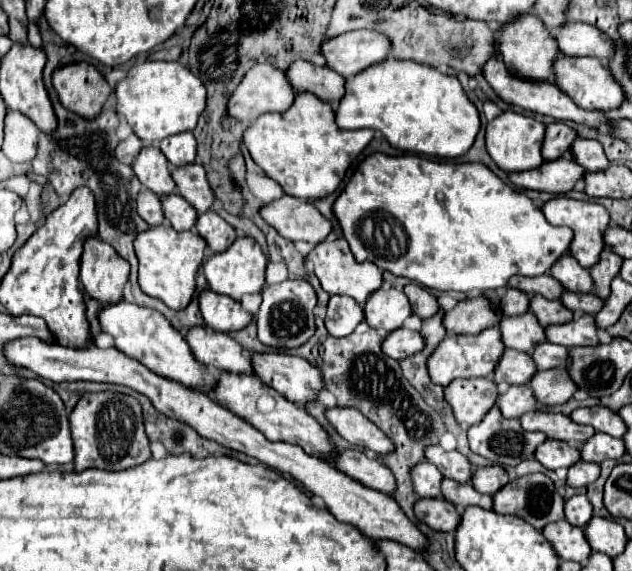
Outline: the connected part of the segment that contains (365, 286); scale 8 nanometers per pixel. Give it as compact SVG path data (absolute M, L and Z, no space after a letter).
M335 239L335 241L323 241L323 243L319 243L305 257L305 263L307 263L307 269L311 269L319 277L323 289L329 295L349 295L359 305L365 305L365 301L369 299L369 295L383 287L383 273L381 273L381 269L375 263L371 263L371 261L357 263L355 257L353 257L353 253L351 253L351 249L349 249L349 243L345 239Z

